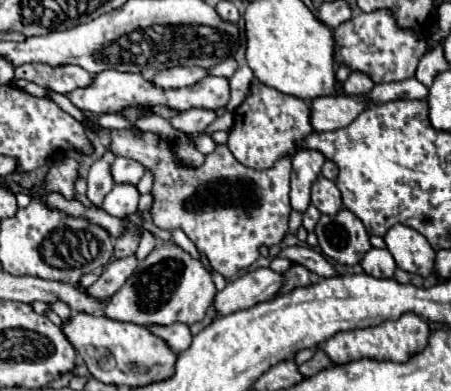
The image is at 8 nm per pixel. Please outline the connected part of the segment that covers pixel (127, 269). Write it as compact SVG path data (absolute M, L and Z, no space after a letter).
M129 256L129 258L121 258L121 260L111 262L105 268L105 272L101 274L101 278L95 284L89 286L89 294L93 294L99 300L105 300L105 298L113 296L127 282L127 278L135 272L137 264L139 262L137 262L135 256Z

